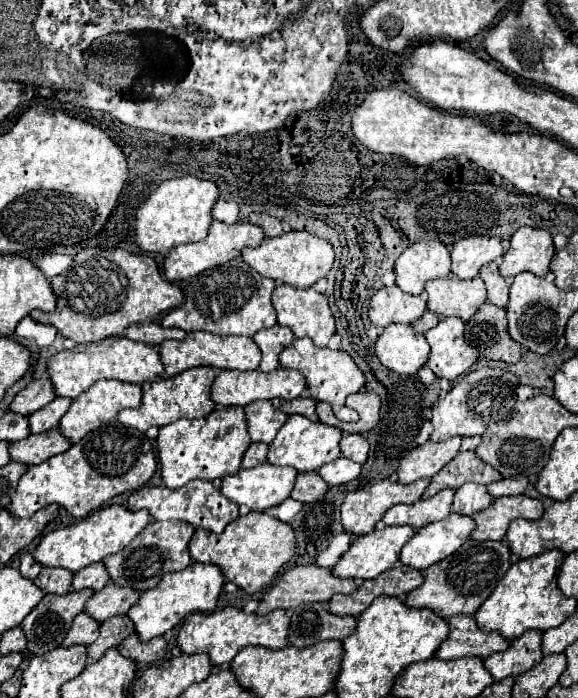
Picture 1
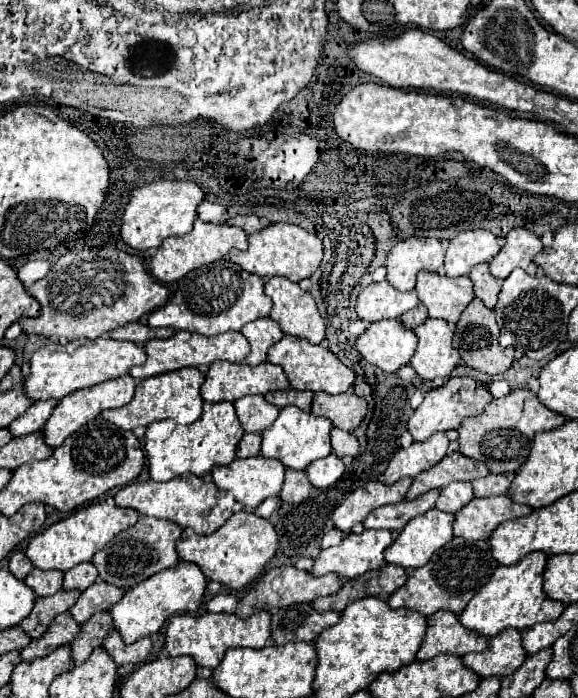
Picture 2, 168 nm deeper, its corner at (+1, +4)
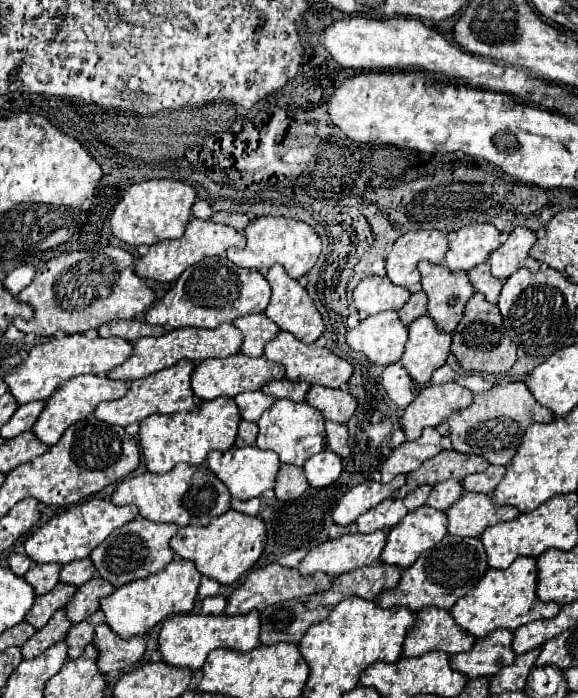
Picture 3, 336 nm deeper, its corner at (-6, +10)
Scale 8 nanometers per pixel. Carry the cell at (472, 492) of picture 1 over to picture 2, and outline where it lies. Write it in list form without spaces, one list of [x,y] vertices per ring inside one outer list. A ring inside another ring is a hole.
[[[454,482],[440,490],[440,498],[436,508],[442,512],[456,514],[458,508],[464,508],[474,498],[474,490],[470,482]]]

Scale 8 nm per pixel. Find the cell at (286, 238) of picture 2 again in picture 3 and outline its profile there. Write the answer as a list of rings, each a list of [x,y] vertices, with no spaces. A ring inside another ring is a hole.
[[[277,216],[255,218],[243,230],[243,236],[247,238],[247,246],[229,248],[227,258],[235,266],[257,268],[261,274],[265,274],[265,270],[269,270],[273,264],[281,264],[291,278],[301,278],[315,266],[315,262],[321,254],[321,240],[313,232],[313,228],[309,224],[293,220],[293,218],[277,218]]]

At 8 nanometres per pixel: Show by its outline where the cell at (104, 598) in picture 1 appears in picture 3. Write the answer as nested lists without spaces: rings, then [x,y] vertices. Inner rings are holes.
[[[93,578],[89,582],[85,582],[83,586],[77,588],[77,592],[71,596],[71,600],[65,606],[67,618],[77,624],[83,622],[87,616],[91,616],[93,612],[99,610],[99,598],[109,596],[115,588],[105,582],[103,578]]]

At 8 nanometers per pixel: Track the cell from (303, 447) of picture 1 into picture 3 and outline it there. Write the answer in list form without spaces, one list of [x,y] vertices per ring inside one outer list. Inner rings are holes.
[[[275,400],[275,404],[257,420],[259,434],[255,446],[261,450],[273,450],[283,464],[303,466],[305,460],[325,448],[325,418],[317,408],[309,404],[297,404],[293,400]]]

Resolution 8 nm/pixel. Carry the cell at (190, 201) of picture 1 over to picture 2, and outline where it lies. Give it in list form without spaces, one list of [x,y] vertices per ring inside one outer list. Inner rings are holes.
[[[158,180],[158,182],[152,182],[152,184],[146,184],[138,190],[132,192],[132,198],[122,214],[122,240],[136,248],[136,250],[156,250],[166,238],[170,236],[184,236],[188,234],[192,228],[194,228],[194,220],[198,218],[198,204],[204,200],[204,192],[198,184],[194,182],[172,182],[172,180]]]

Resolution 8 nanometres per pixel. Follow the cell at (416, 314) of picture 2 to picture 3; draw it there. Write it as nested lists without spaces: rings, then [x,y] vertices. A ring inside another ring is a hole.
[[[419,290],[419,292],[413,292],[409,302],[399,310],[399,318],[405,326],[409,326],[415,318],[423,316],[425,312],[427,312],[427,296],[423,290]]]

